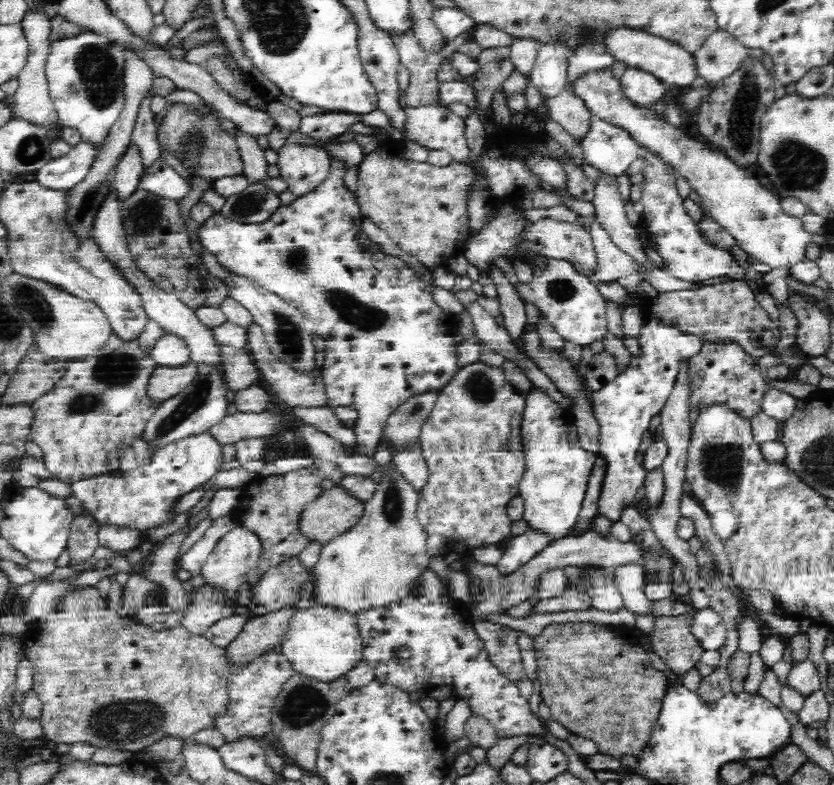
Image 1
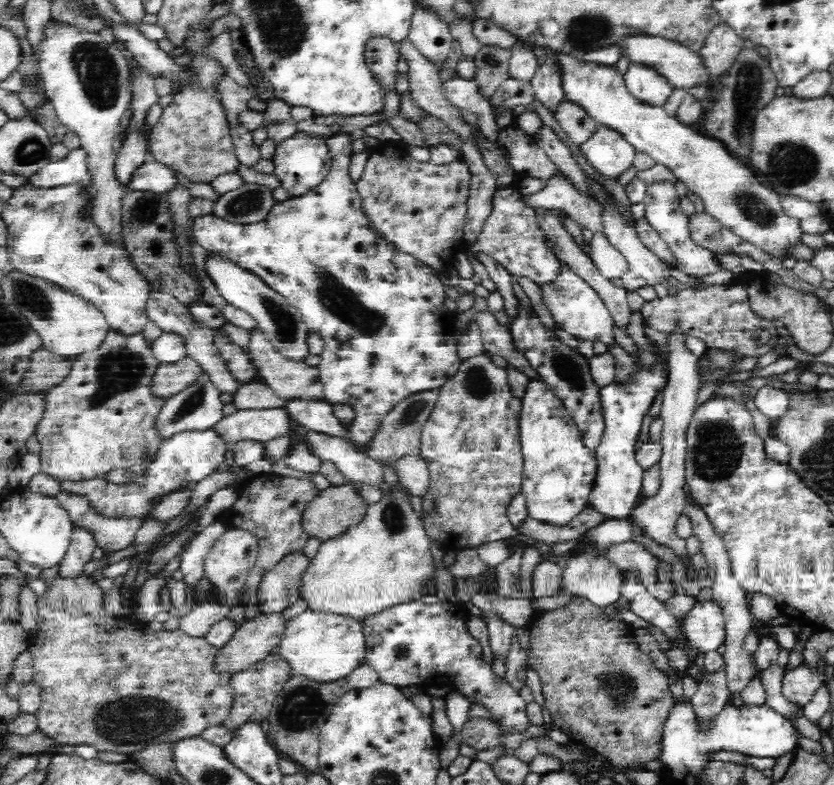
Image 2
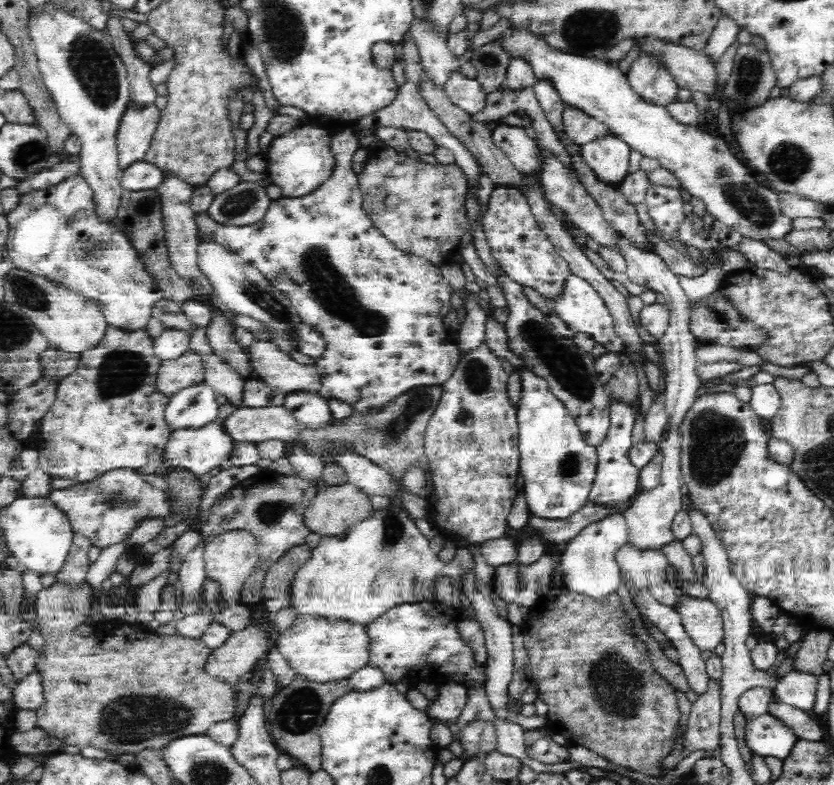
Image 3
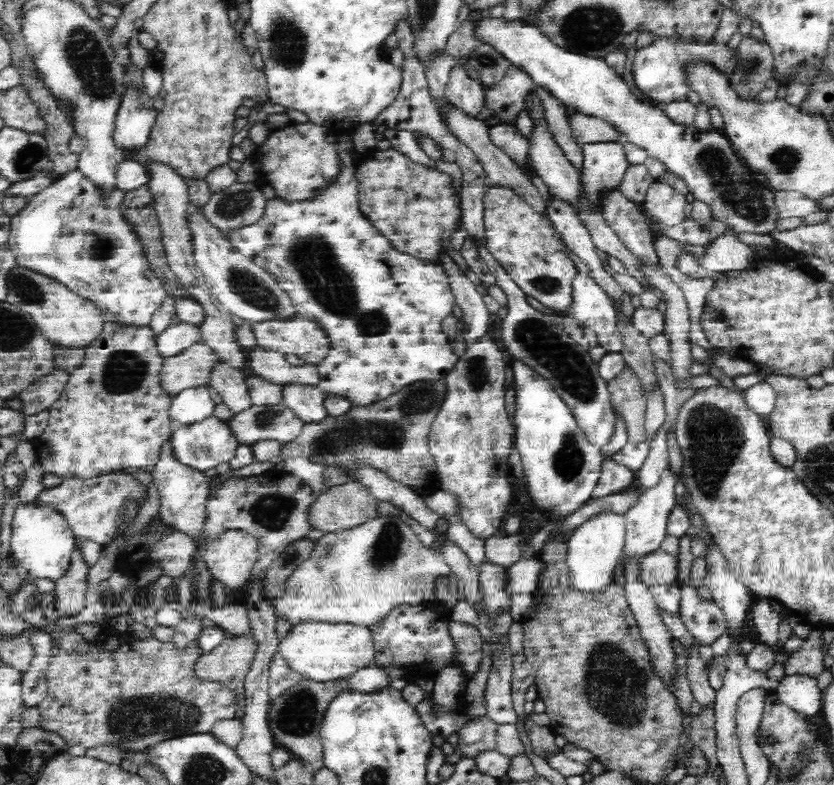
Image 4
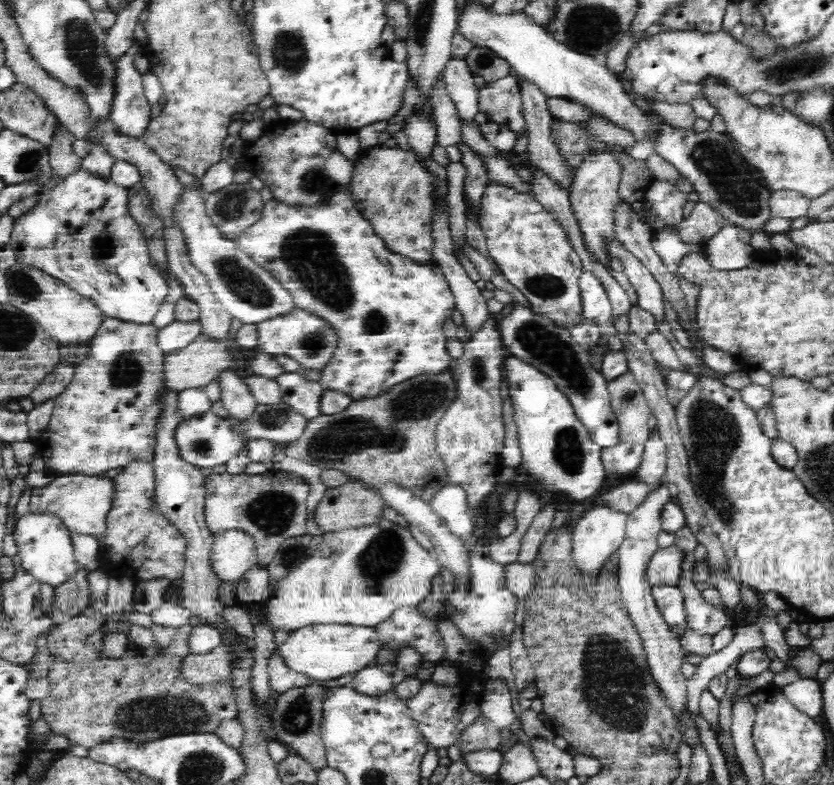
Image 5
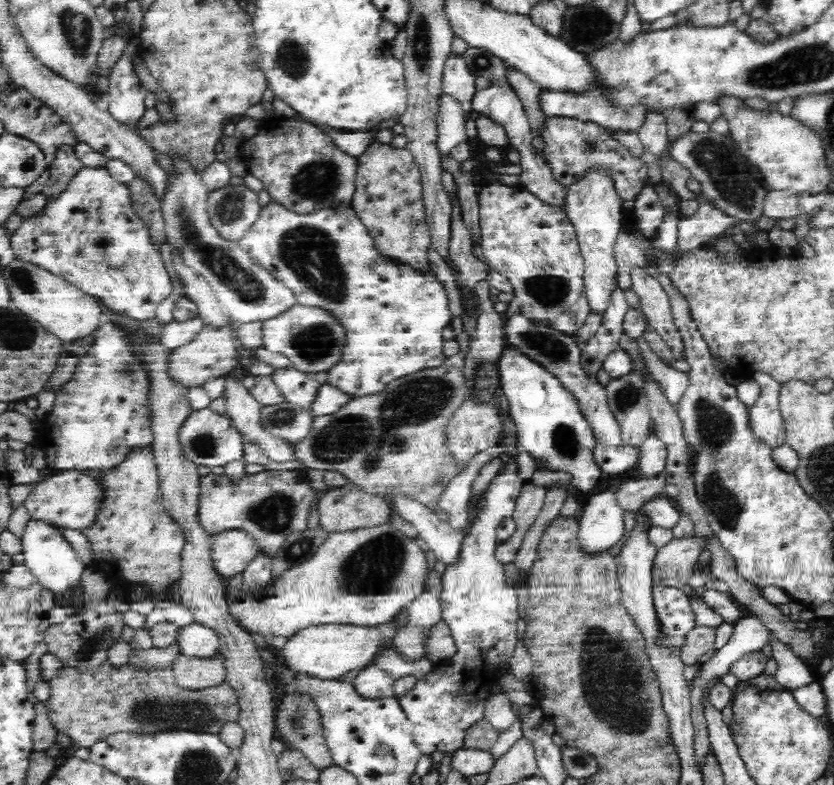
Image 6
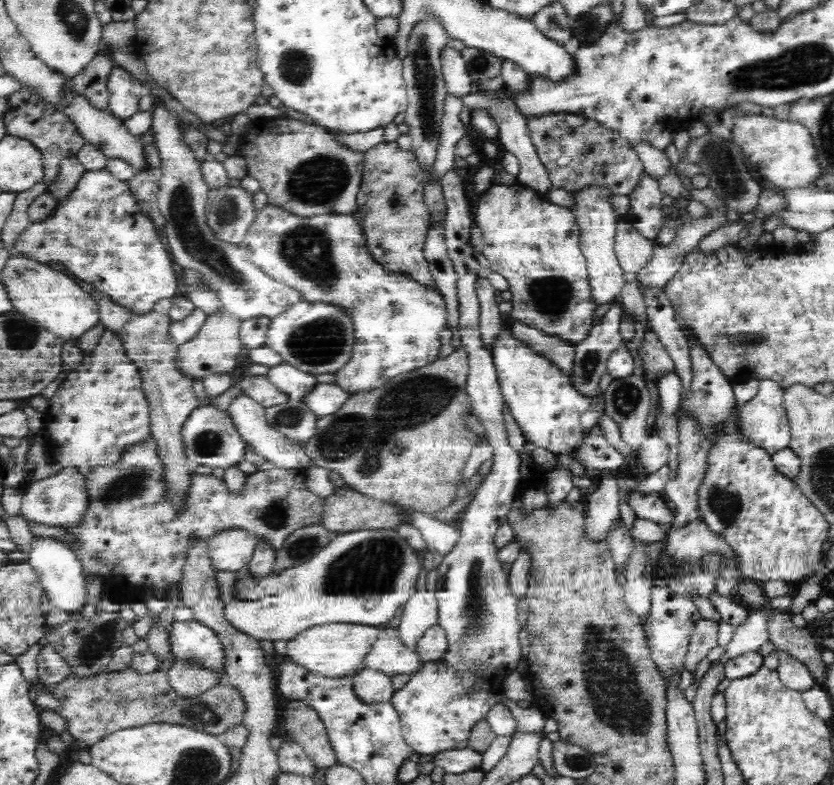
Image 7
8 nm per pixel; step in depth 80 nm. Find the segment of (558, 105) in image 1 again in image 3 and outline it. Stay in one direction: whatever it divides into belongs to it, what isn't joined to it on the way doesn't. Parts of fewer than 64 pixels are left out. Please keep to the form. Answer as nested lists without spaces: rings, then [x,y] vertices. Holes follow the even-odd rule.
[[[565,105],[562,116],[563,130],[573,144],[581,146],[604,133],[610,133],[607,126],[576,107]]]

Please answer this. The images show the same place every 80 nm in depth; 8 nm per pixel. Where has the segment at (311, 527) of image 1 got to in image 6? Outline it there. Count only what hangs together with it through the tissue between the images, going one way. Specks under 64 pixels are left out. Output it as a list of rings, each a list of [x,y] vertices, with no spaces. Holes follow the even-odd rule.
[[[348,482],[345,486],[328,489],[318,502],[318,512],[321,529],[327,533],[337,533],[338,531],[378,526],[389,520],[392,510],[387,498],[369,494],[360,486]]]

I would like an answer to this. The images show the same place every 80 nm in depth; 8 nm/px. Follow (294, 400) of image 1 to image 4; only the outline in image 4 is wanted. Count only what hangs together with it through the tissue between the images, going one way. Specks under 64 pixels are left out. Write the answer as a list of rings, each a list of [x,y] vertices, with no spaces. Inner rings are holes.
[[[254,345],[249,352],[250,368],[256,376],[278,386],[318,386],[320,382],[317,365],[295,365],[286,359],[286,354]]]

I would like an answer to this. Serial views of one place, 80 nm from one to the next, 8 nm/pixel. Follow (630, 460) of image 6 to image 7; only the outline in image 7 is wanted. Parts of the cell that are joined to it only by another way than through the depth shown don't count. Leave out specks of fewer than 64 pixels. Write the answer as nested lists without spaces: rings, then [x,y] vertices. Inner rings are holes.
[[[598,427],[590,430],[589,440],[581,447],[581,456],[577,460],[583,460],[598,474],[615,474],[627,466],[627,456],[606,443]]]

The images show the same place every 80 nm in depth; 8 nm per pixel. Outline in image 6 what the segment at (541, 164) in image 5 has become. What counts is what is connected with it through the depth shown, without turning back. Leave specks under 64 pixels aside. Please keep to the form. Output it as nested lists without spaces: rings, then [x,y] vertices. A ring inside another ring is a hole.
[[[509,67],[507,68],[506,78],[523,104],[530,125],[531,145],[535,155],[544,165],[548,165],[548,155],[546,155],[548,145],[546,145],[546,139],[544,139],[544,122],[546,122],[547,116],[542,111],[542,101],[540,101],[543,88],[530,81],[526,75]]]

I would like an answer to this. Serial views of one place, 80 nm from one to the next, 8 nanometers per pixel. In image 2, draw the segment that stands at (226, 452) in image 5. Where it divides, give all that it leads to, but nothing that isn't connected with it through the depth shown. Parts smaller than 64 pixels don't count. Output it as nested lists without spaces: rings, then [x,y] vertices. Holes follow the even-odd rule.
[[[213,429],[176,434],[169,440],[162,441],[154,458],[142,470],[142,476],[132,476],[130,482],[117,484],[105,477],[92,478],[77,482],[61,483],[65,492],[85,497],[90,508],[106,518],[137,518],[142,522],[154,520],[152,510],[158,502],[170,494],[184,491],[190,486],[213,474],[225,460],[226,452],[231,448],[214,433]]]

